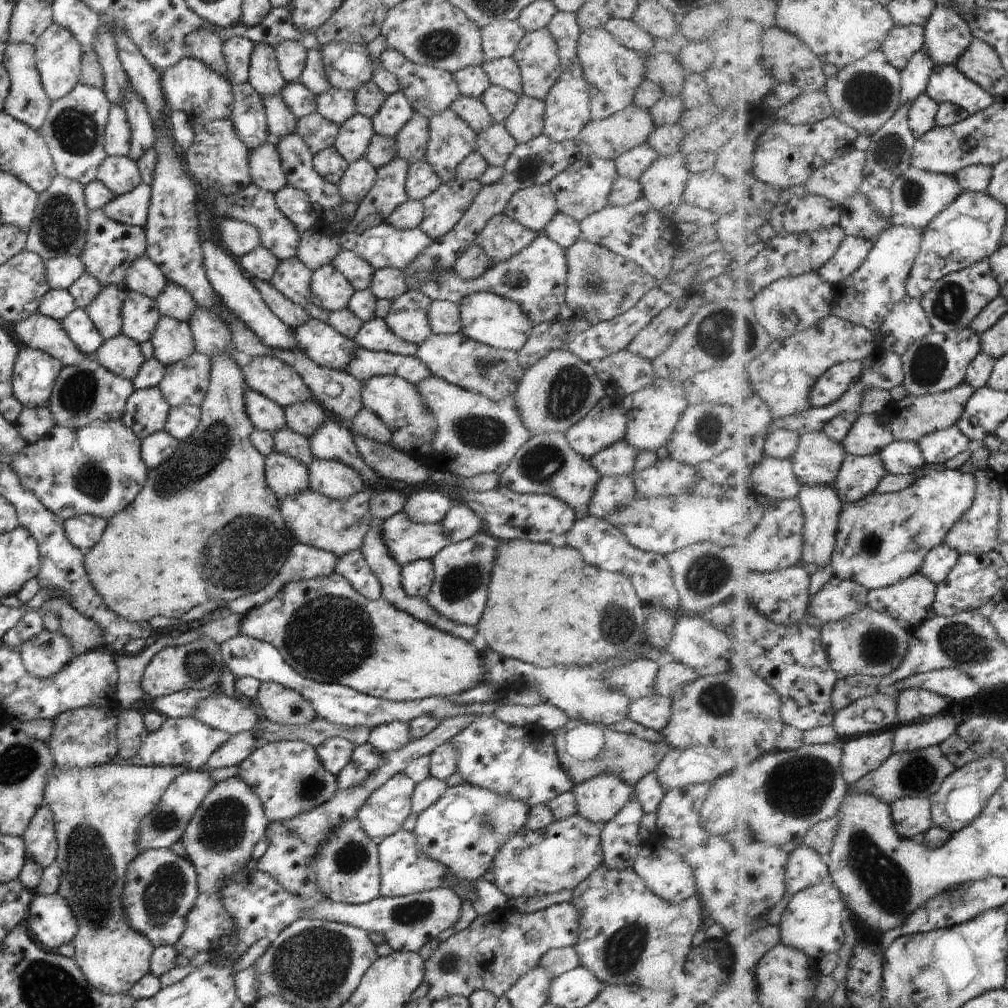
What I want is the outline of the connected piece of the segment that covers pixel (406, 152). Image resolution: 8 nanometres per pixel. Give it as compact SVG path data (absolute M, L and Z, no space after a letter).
M415 112L414 118L396 134L397 157L408 163L416 163L425 159L430 130L428 119Z

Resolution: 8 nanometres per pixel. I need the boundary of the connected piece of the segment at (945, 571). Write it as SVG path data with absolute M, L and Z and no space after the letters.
M942 544L933 549L926 558L924 569L921 571L933 582L940 584L949 578L950 572L961 562L961 552L954 550L950 544Z

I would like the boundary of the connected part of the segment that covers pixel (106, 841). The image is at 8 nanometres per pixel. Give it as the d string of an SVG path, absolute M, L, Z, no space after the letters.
M116 761L90 768L62 770L54 767L48 770L44 805L52 810L57 840L55 864L62 872L56 893L62 896L64 902L68 902L78 922L78 932L70 942L70 946L74 948L73 960L82 970L86 982L104 994L128 993L134 984L151 973L150 960L154 946L142 932L128 926L124 916L126 912L122 908L126 870L142 852L138 848L138 828L142 826L142 818L150 816L174 778L188 772L186 768L178 766L128 766Z

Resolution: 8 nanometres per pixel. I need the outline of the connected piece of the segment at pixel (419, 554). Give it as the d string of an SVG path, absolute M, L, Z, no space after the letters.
M404 510L380 523L384 544L401 567L418 560L431 560L450 544L450 536L441 523L412 522Z

